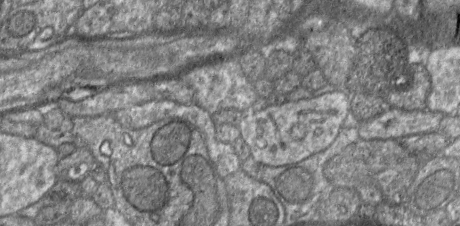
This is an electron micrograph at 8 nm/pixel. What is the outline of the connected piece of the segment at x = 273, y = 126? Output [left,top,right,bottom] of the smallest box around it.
[238,90,351,167]

